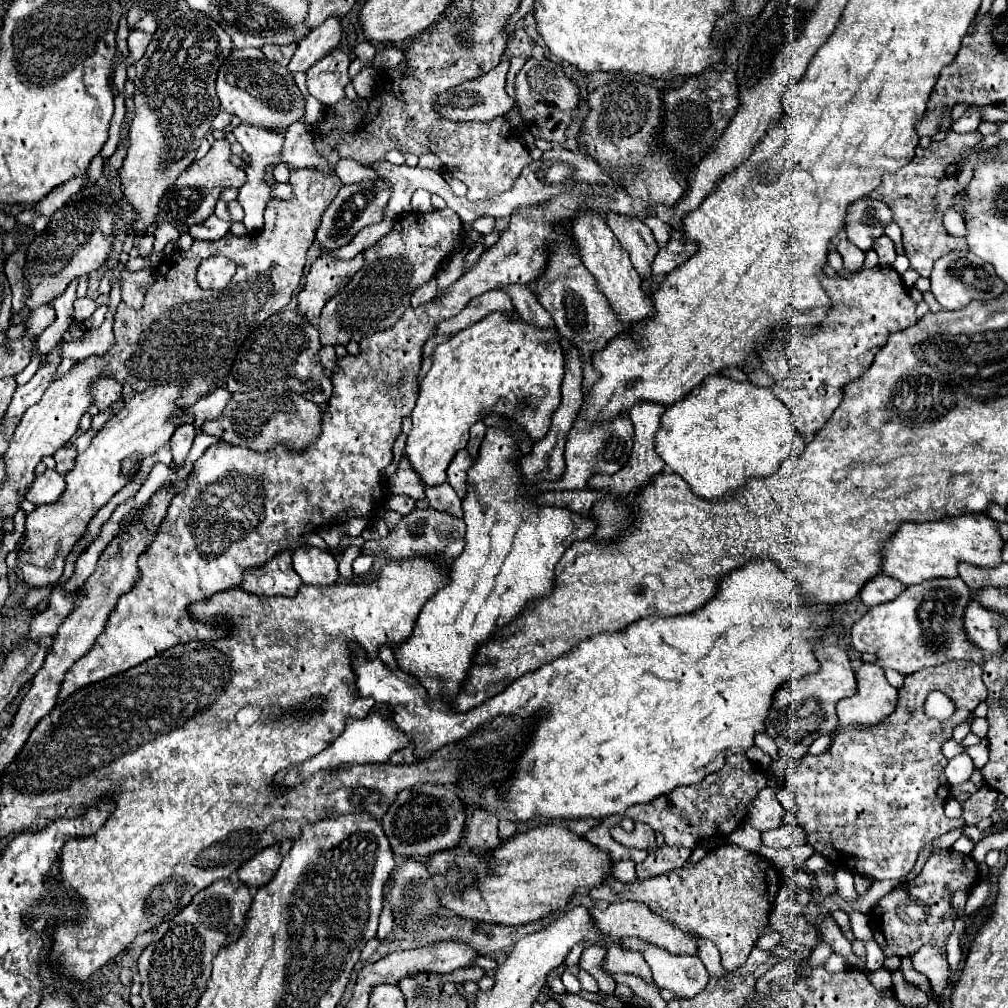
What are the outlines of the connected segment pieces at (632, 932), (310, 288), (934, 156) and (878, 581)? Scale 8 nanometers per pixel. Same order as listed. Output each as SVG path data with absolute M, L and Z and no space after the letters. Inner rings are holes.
M615 902L615 904L609 904L605 910L591 908L589 914L591 914L591 920L593 920L595 928L599 930L599 934L603 938L607 938L611 944L619 944L621 940L627 940L627 938L639 938L639 940L659 946L675 956L697 954L697 944L693 940L693 934L681 932L679 928L663 922L657 914L647 910L647 906L641 902Z
M321 254L307 274L305 288L297 296L299 312L311 324L317 324L325 302L347 286L363 262L363 254L357 254L353 260L339 260L329 254Z
M949 130L943 140L931 142L927 148L917 148L913 160L897 172L883 174L883 182L871 194L871 198L883 200L887 202L887 206L891 206L893 222L899 224L903 232L905 256L909 258L911 268L915 268L921 276L931 274L933 262L937 258L941 258L949 250L961 248L957 238L947 236L947 230L943 226L943 210L951 208L953 196L961 190L955 174L959 172L959 164L965 158L959 158L959 150L963 150L963 146L975 146L979 138L983 138L979 132L957 134Z
M877 574L863 586L863 590L859 592L859 598L867 608L873 608L893 600L895 596L899 596L901 590L905 590L901 582L895 582L891 578L885 578L883 574Z

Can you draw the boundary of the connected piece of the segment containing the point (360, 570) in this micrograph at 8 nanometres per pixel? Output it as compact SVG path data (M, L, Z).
M361 555L353 562L353 573L354 575L364 575L369 572L372 568L373 562L375 560L375 555Z

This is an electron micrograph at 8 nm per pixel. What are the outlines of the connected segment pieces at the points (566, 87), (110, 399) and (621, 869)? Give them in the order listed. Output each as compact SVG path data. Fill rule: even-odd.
M529 58L517 74L515 92L519 112L533 138L563 144L567 140L567 128L571 126L573 112L579 108L579 86L565 76L561 64L547 58Z
M103 376L99 382L95 382L95 406L99 406L101 412L105 412L111 404L115 404L121 398L121 386L113 378Z
M623 860L623 862L615 862L613 866L613 876L621 882L635 882L635 862L633 860Z

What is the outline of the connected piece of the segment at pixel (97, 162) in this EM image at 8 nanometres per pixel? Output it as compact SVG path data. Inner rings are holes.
M99 154L99 156L95 156L93 160L91 160L91 164L89 164L89 170L87 170L87 174L89 174L89 186L93 186L95 182L97 182L97 178L101 176L101 170L103 170L103 164L105 164L105 158Z

